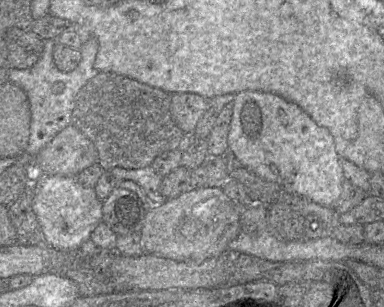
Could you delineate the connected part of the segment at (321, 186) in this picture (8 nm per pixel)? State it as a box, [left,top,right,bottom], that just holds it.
[228,90,345,207]

